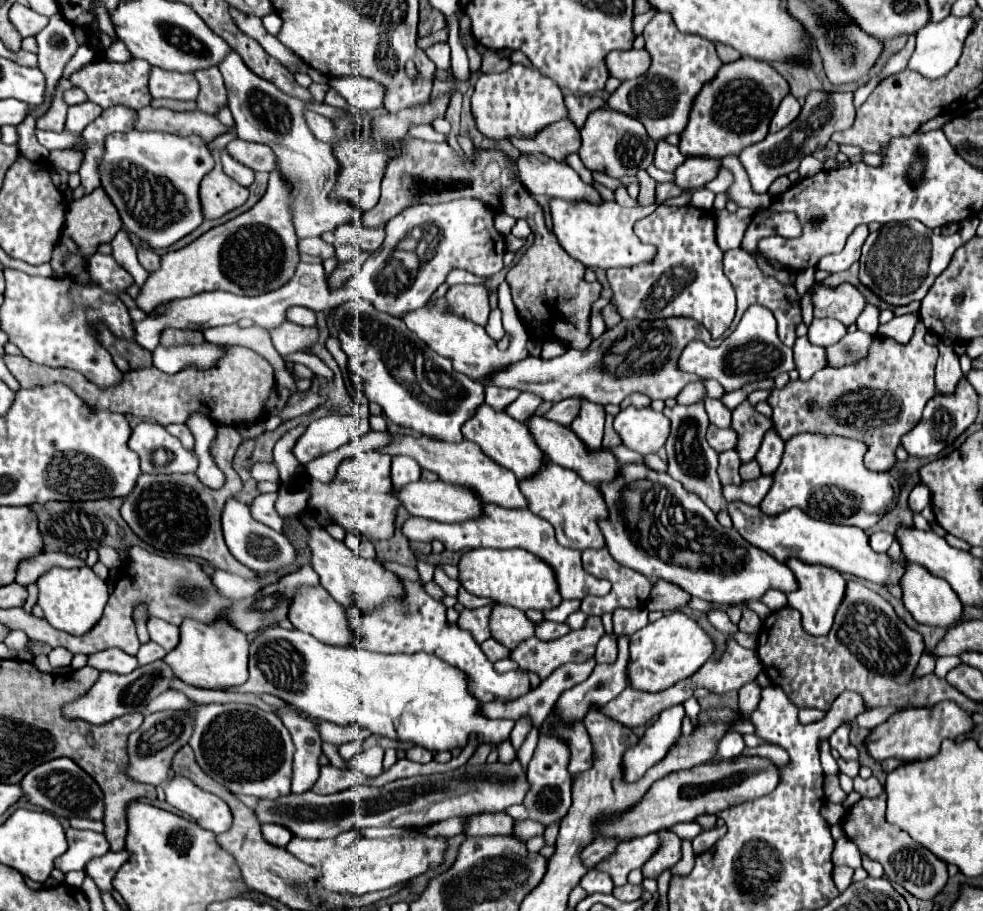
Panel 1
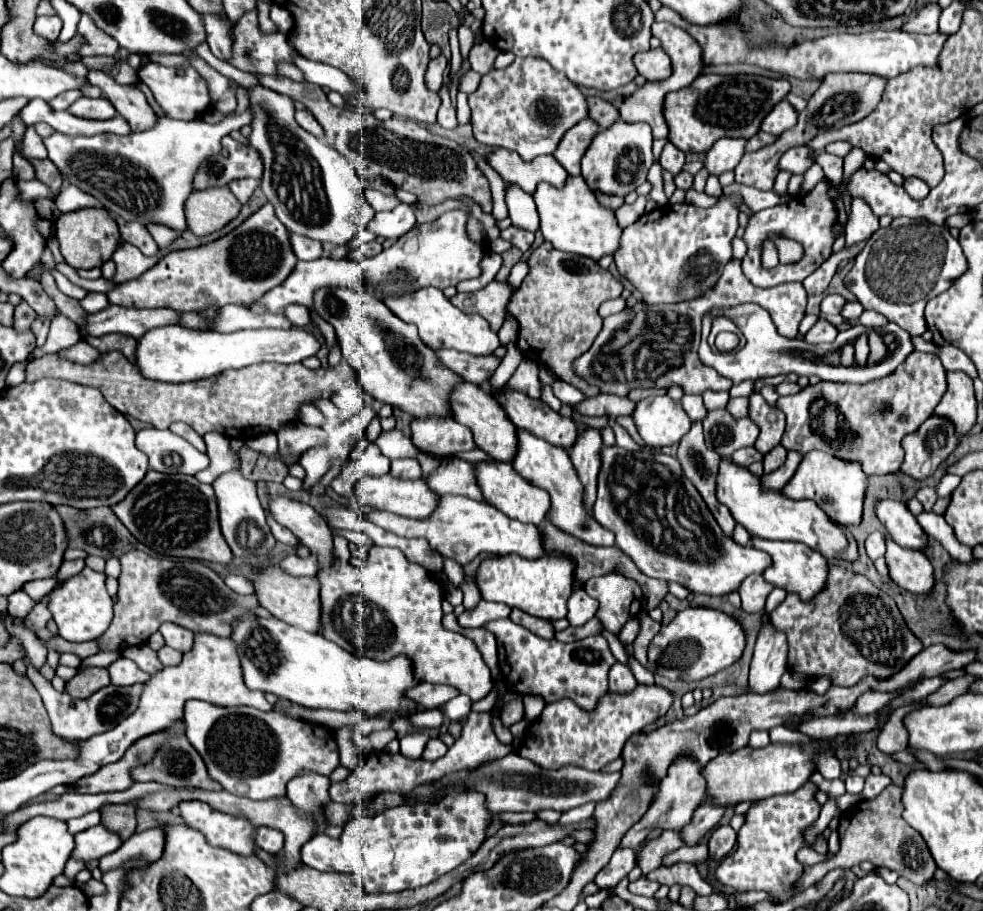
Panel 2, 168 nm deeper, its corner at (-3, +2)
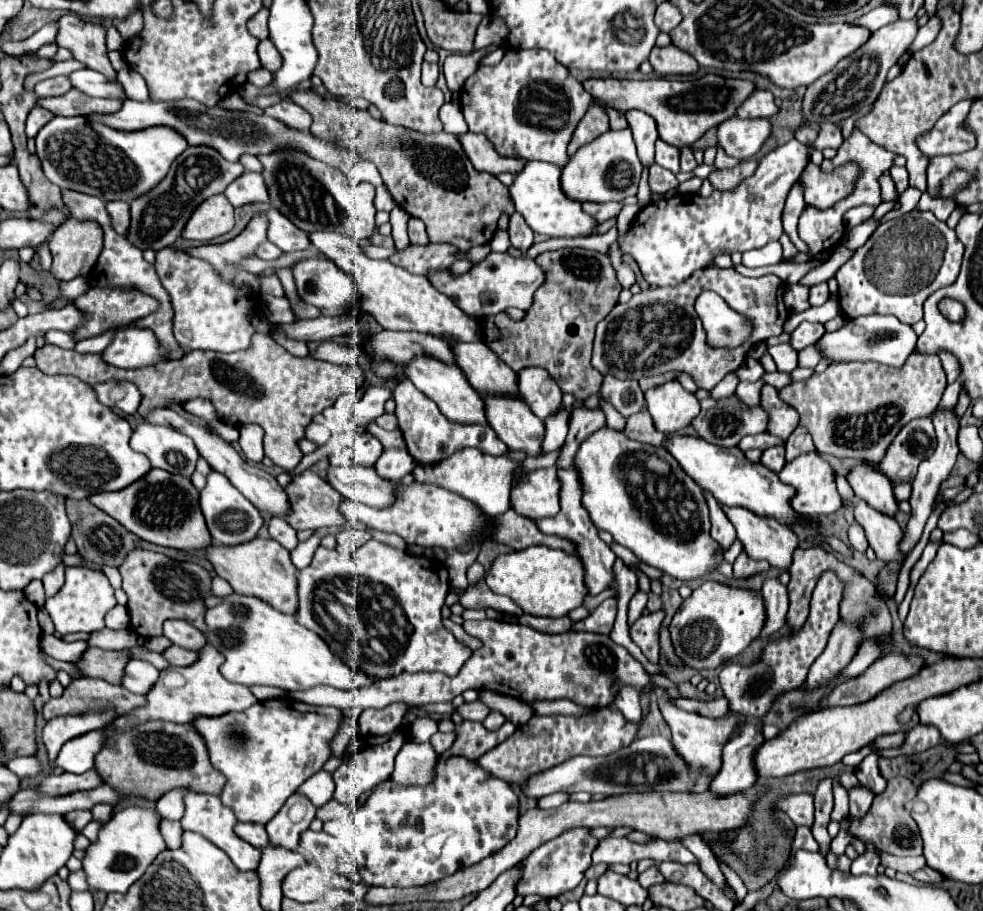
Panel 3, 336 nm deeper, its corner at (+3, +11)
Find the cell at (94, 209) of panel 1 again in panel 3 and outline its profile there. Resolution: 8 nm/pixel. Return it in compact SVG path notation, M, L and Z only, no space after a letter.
M69 217L59 229L49 239L49 249L53 255L53 265L51 265L51 275L57 281L71 281L79 275L89 275L91 269L95 267L95 261L103 249L103 231L95 221L77 221L75 217Z

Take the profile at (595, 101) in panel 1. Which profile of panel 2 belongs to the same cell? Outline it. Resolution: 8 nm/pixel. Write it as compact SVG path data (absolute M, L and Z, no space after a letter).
M587 96L587 102L589 102L589 118L593 118L593 122L597 122L601 128L609 128L619 118L619 112L611 102L597 96Z

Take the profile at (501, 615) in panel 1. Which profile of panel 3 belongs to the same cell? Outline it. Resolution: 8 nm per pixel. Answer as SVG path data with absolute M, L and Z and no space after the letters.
M523 615L519 617L521 625L533 627L541 633L565 633L571 629L573 621L569 617L559 617L559 619L547 619L547 617L531 617L531 615Z

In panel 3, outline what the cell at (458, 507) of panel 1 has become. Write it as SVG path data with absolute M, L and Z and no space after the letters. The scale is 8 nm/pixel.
M347 465L347 467L331 467L327 469L327 483L339 491L345 499L369 505L369 507L387 507L395 501L395 491L399 485L413 483L411 473L399 483L385 481L377 475L373 467Z

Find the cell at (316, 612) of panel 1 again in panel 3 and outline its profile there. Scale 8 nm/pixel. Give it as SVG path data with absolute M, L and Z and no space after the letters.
M255 537L239 545L209 545L207 559L211 561L215 573L225 579L235 593L253 595L271 607L293 615L297 611L297 569L289 559L289 551L275 539Z

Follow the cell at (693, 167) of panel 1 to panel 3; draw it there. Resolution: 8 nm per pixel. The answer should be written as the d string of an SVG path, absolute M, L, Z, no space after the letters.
M729 119L719 125L717 143L737 159L755 157L771 135L769 119Z

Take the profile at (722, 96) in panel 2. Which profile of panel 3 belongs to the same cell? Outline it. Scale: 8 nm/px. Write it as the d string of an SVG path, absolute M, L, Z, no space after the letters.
M705 75L697 81L667 81L667 79L649 79L649 81L629 81L629 79L585 79L583 87L605 107L613 107L619 113L631 109L645 111L657 123L659 137L673 145L693 145L703 133L719 123L735 117L735 109L755 91L751 81L741 79L723 79L719 75Z

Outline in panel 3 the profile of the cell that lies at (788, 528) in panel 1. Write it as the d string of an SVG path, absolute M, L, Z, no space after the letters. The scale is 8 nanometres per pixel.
M673 435L665 439L665 449L677 459L681 469L707 493L711 493L719 503L725 505L739 505L745 509L751 509L757 515L773 517L785 525L795 523L799 515L789 505L789 499L793 497L793 487L779 481L779 477L763 467L761 463L751 463L743 455L739 447L731 449L719 449L717 445L711 445L703 441L701 437L691 435Z

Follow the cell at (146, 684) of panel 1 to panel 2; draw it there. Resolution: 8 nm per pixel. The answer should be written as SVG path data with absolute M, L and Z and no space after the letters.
M23 656L23 662L27 666L27 678L33 682L33 686L37 688L37 692L43 698L43 704L49 712L51 724L53 724L53 732L59 734L63 740L85 740L91 738L95 734L107 732L111 728L117 726L117 722L125 720L129 714L133 714L137 710L139 698L141 698L141 690L145 690L145 684L133 684L133 686L105 686L101 690L97 690L95 694L91 694L89 698L73 698L69 694L57 692L51 682L31 664L29 656Z

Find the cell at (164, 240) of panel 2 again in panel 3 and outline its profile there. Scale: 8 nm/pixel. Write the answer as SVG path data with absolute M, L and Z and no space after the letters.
M187 147L171 165L167 177L151 189L151 193L143 193L143 197L137 197L131 201L131 225L127 231L127 241L135 245L137 249L165 249L175 243L175 239L181 235L185 223L189 221L191 213L209 197L219 195L227 189L229 183L233 183L237 177L245 173L245 167L241 163L229 163L225 161L215 149L211 147Z

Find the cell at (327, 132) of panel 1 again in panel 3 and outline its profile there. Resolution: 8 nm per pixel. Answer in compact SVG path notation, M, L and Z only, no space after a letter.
M279 101L277 105L267 107L265 115L271 115L271 117L279 119L279 121L283 121L285 125L289 125L293 129L307 131L311 127L311 115L303 107L295 105L293 101Z

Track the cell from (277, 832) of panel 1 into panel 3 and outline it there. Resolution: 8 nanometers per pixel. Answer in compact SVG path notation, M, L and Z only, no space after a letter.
M237 823L235 825L235 833L237 833L237 837L241 837L243 841L251 843L257 849L263 849L263 847L269 845L267 833L265 833L265 825L259 825L259 823Z

